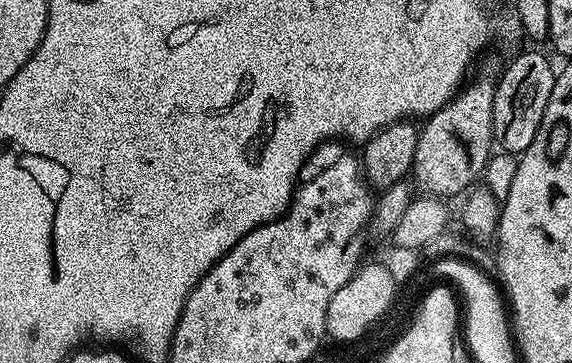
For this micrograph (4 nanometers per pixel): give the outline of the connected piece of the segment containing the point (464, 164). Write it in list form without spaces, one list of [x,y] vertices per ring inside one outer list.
[[[499,64],[478,69],[475,70],[476,78],[474,73],[452,100],[419,126],[418,147],[414,151],[410,177],[421,194],[451,199],[455,193],[471,190],[494,153],[494,91],[502,69]]]

